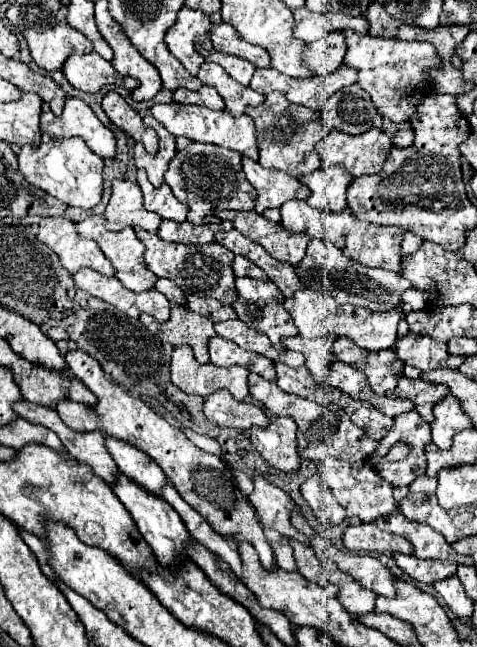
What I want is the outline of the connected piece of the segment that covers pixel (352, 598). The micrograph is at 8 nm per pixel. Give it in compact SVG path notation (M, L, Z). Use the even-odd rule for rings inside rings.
M345 575L345 583L339 585L339 599L343 607L353 615L367 615L375 611L377 593L359 585L351 575Z

